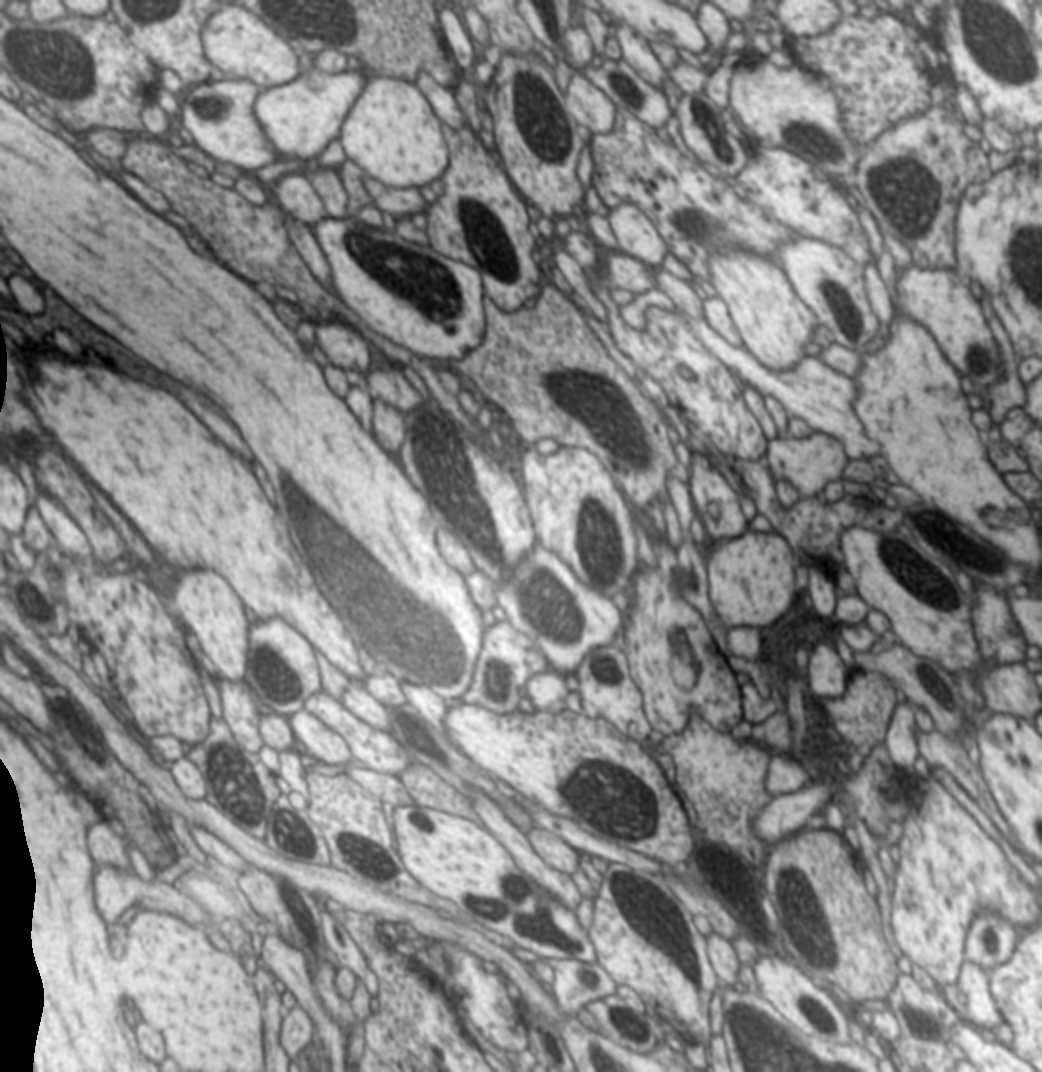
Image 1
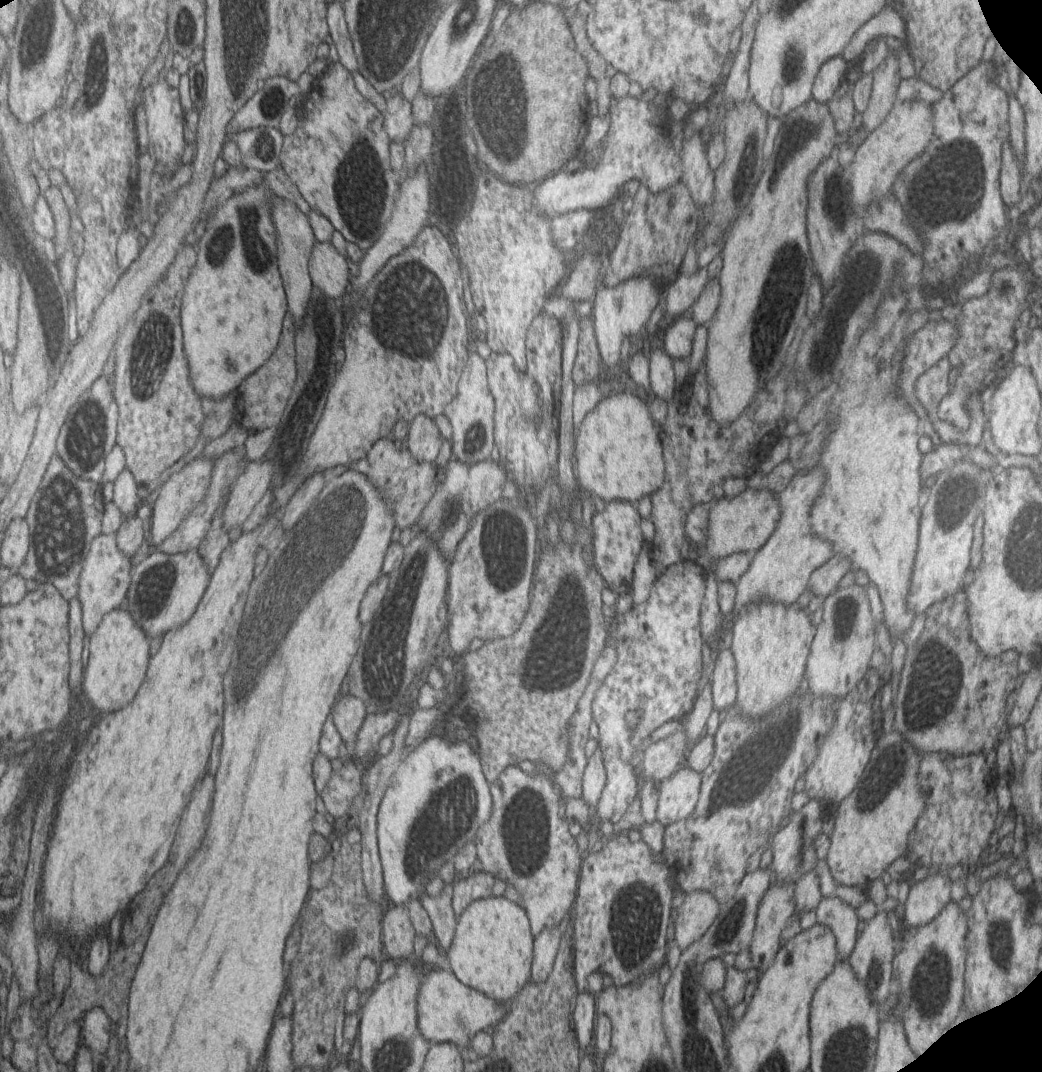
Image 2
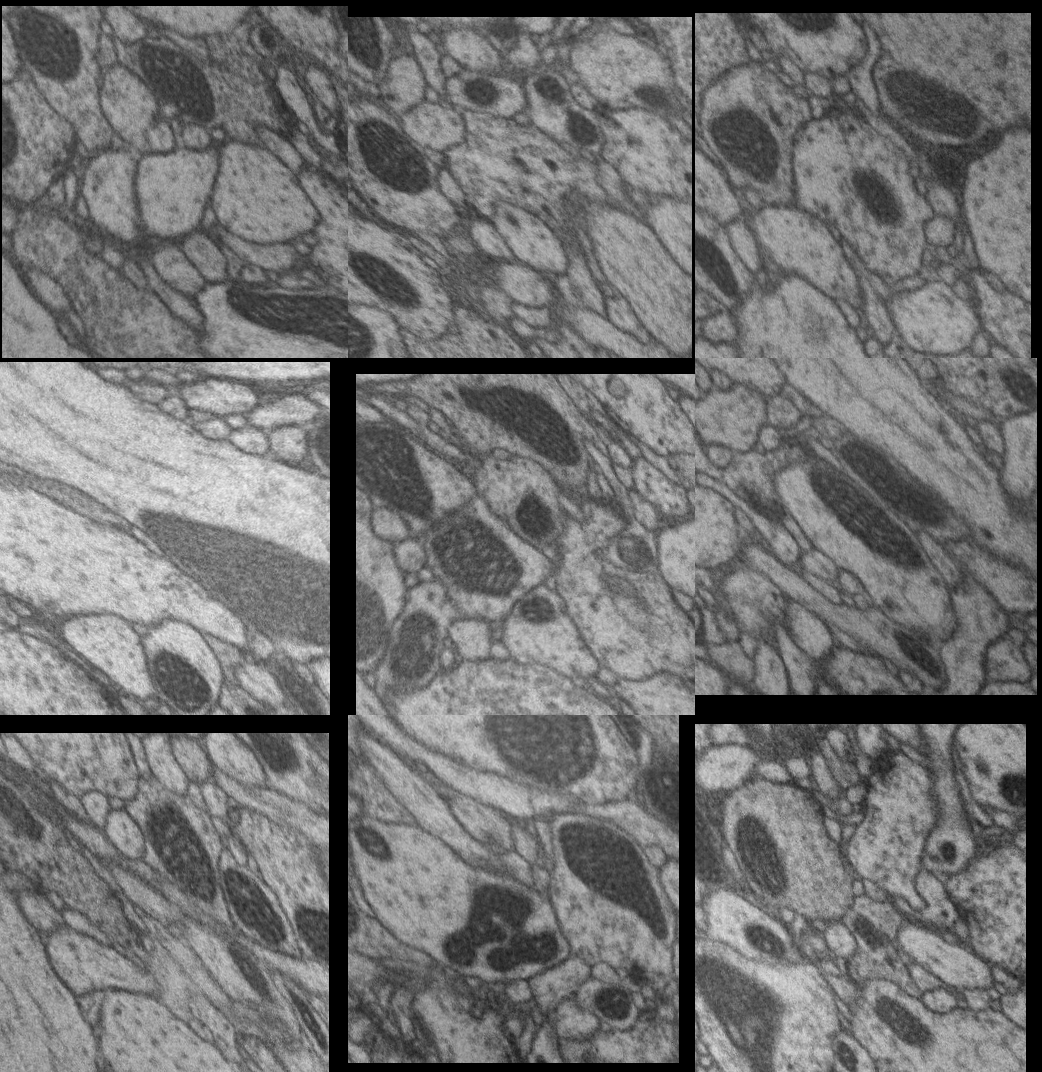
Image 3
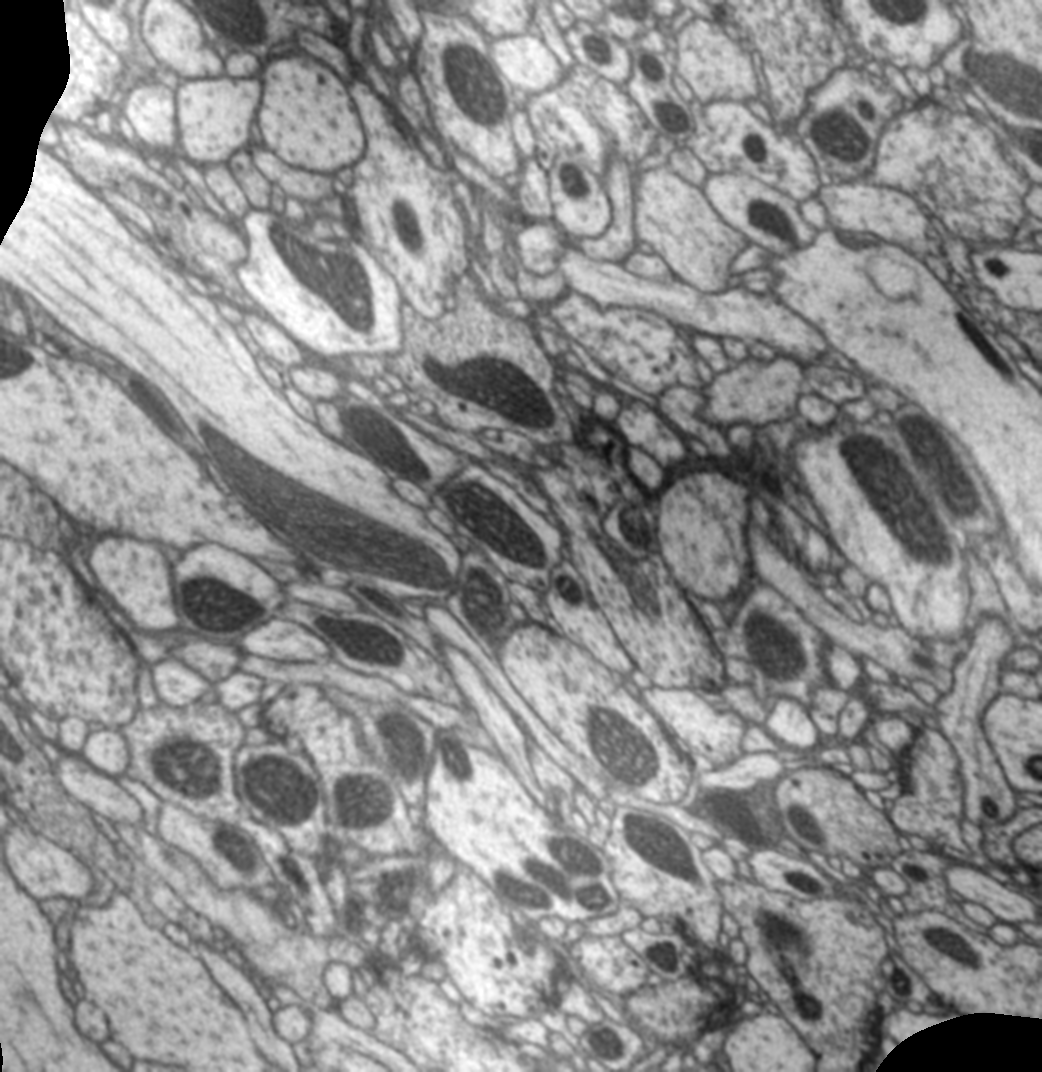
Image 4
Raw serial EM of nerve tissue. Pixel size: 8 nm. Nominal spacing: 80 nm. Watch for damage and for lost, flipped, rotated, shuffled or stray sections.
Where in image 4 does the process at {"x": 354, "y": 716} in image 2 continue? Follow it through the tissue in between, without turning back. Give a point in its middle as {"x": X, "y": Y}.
{"x": 330, "y": 418}

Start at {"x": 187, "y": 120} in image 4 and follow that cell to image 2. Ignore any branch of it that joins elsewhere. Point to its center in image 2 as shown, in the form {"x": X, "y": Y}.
{"x": 448, "y": 1008}

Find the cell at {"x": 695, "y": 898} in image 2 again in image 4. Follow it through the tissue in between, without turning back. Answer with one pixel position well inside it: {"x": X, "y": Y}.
{"x": 530, "y": 65}

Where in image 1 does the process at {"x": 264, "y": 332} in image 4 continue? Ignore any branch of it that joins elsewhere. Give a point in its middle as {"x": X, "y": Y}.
{"x": 345, "y": 348}

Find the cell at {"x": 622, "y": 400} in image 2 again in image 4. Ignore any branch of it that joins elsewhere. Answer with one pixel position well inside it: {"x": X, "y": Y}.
{"x": 701, "y": 536}

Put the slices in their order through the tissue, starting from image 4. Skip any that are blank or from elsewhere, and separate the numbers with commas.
4, 3, 1, 2

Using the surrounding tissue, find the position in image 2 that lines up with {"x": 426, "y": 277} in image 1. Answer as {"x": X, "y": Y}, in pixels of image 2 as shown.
{"x": 451, "y": 823}

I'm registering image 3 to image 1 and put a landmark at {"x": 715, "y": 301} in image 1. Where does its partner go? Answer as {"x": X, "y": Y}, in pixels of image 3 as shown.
{"x": 624, "y": 303}

